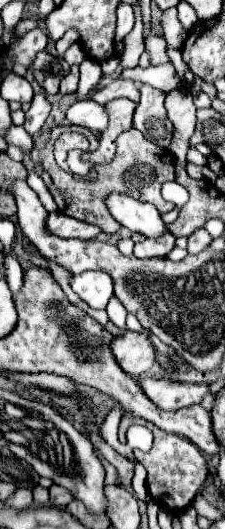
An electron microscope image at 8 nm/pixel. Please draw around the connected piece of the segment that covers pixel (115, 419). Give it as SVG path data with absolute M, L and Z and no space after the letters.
M116 404L116 406L110 410L110 414L106 416L106 420L104 420L102 438L106 438L106 442L108 442L118 454L122 454L124 458L128 458L130 462L136 462L132 450L130 450L128 446L122 446L122 444L118 442L118 422L120 422L120 416L122 416L122 408Z

